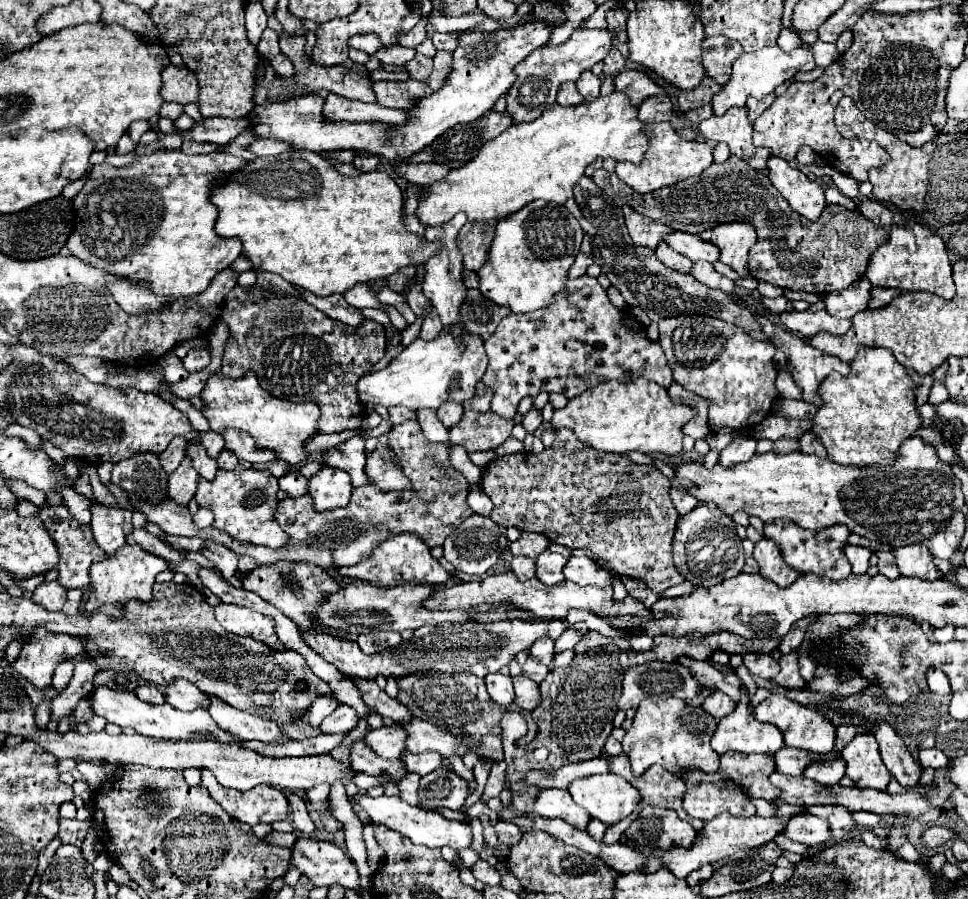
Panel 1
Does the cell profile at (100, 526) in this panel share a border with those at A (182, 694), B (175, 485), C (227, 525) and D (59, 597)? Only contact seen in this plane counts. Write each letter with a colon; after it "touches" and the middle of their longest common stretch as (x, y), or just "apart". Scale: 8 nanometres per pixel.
A: apart
B: apart
C: apart
D: apart

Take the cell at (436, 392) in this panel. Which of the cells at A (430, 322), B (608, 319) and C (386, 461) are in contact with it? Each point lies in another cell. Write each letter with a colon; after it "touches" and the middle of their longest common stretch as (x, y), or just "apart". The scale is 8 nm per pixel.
A: touches (430, 340)
B: touches (487, 359)
C: apart

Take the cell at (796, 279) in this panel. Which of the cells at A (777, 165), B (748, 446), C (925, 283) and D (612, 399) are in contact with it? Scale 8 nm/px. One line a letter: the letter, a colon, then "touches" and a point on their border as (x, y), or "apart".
A: touches (789, 203)
B: apart
C: touches (873, 253)
D: apart

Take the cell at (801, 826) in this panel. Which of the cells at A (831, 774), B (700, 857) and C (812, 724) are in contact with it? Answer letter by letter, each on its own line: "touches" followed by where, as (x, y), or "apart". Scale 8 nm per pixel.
A: apart
B: touches (792, 818)
C: apart

